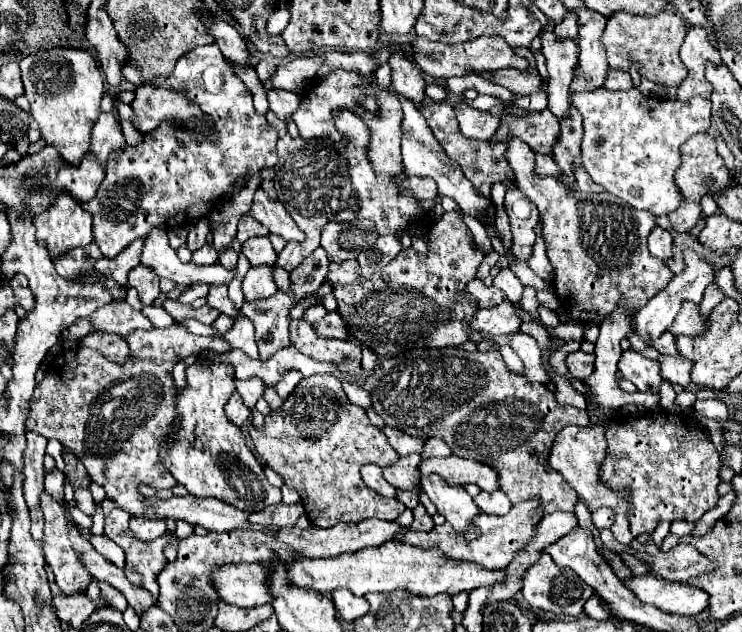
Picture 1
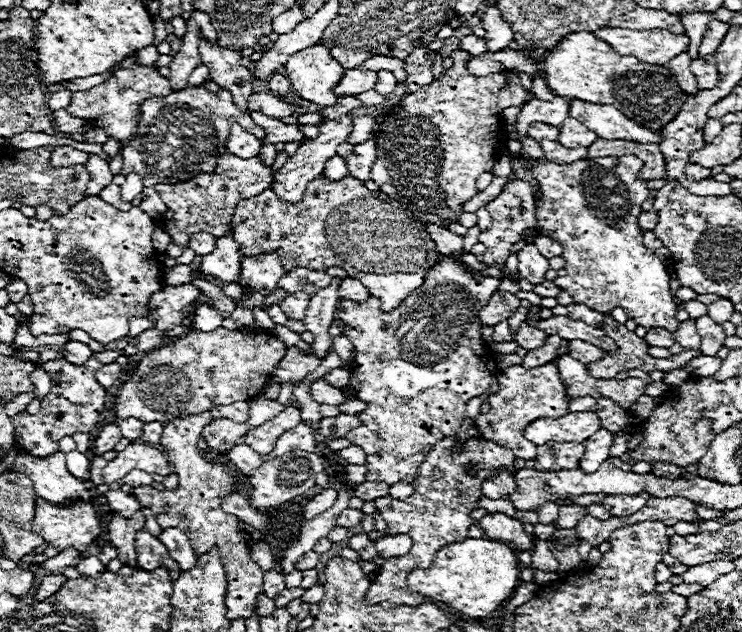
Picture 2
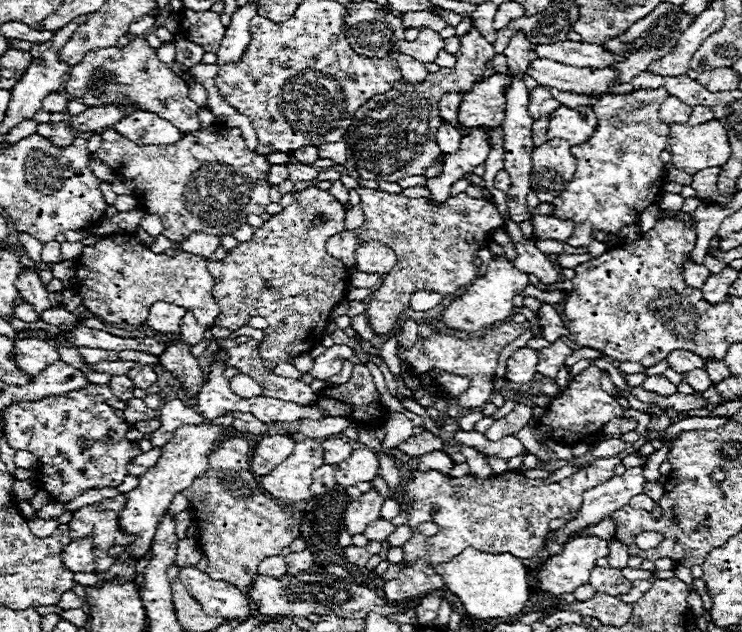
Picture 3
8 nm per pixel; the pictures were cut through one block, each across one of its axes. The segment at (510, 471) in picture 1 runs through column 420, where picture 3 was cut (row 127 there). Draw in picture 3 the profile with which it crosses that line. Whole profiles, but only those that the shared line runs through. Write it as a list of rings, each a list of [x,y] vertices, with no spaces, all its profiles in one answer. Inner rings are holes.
[[[470,28],[470,32],[462,36],[462,46],[456,54],[454,68],[440,68],[438,72],[430,72],[426,80],[418,84],[398,80],[386,94],[378,94],[370,98],[370,102],[362,104],[358,112],[354,112],[346,130],[350,138],[344,138],[344,142],[350,144],[360,178],[376,182],[398,182],[408,176],[422,176],[426,168],[442,156],[442,150],[436,142],[436,132],[442,124],[438,102],[448,92],[470,90],[484,74],[494,54],[494,46],[488,44],[476,28]]]

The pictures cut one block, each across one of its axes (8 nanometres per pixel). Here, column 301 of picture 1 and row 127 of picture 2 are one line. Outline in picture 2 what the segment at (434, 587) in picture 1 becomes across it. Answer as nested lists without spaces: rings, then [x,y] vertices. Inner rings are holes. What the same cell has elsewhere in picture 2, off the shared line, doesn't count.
[[[566,118],[560,126],[560,136],[558,136],[558,142],[566,148],[578,148],[578,146],[584,146],[588,148],[590,144],[594,144],[598,140],[598,136],[588,130],[582,122],[574,120],[574,118]]]

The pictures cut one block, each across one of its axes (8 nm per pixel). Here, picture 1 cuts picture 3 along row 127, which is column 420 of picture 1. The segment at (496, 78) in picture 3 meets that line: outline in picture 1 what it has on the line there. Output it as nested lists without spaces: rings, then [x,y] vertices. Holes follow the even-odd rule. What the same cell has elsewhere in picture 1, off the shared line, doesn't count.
[[[458,456],[448,458],[428,458],[422,460],[418,466],[418,474],[438,474],[444,478],[450,486],[464,486],[468,482],[478,484],[484,492],[498,490],[498,476],[496,470],[492,470],[488,464],[466,460]],[[412,488],[412,490],[396,490],[396,498],[406,504],[406,508],[414,508],[418,502],[420,502],[420,494],[422,490],[420,488]]]

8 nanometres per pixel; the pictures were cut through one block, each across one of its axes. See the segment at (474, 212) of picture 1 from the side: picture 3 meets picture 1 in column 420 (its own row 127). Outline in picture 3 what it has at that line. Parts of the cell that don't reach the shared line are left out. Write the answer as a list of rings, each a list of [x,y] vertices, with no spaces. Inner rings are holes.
[[[138,110],[130,114],[130,118],[114,124],[114,128],[138,144],[174,144],[184,136],[166,118],[160,118],[158,114],[148,110]]]

